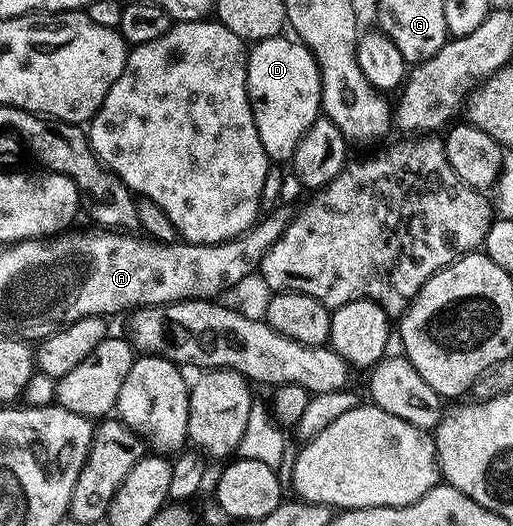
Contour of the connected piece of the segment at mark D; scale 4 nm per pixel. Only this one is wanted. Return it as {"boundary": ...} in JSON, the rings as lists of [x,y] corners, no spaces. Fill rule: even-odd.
{"boundary":[[[279,36],[263,42],[253,43],[249,47],[246,60],[246,87],[250,97],[250,107],[254,113],[256,132],[260,132],[260,140],[264,144],[264,152],[271,163],[282,164],[293,159],[296,144],[308,132],[310,125],[320,117],[322,109],[321,76],[318,64],[309,47],[293,37]]]}

